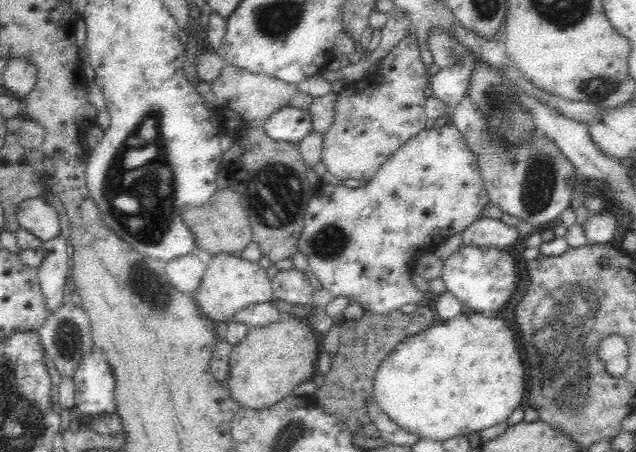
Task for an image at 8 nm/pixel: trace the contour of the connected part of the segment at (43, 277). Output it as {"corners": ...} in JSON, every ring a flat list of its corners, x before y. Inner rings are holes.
{"corners":[[60,233,57,238,44,242,40,248,45,252,45,256,40,267,37,268,37,276,46,299,46,309,50,313,57,312,58,308,63,306,62,288,71,269,68,264,70,260,68,247,70,247,69,238,65,238]]}

